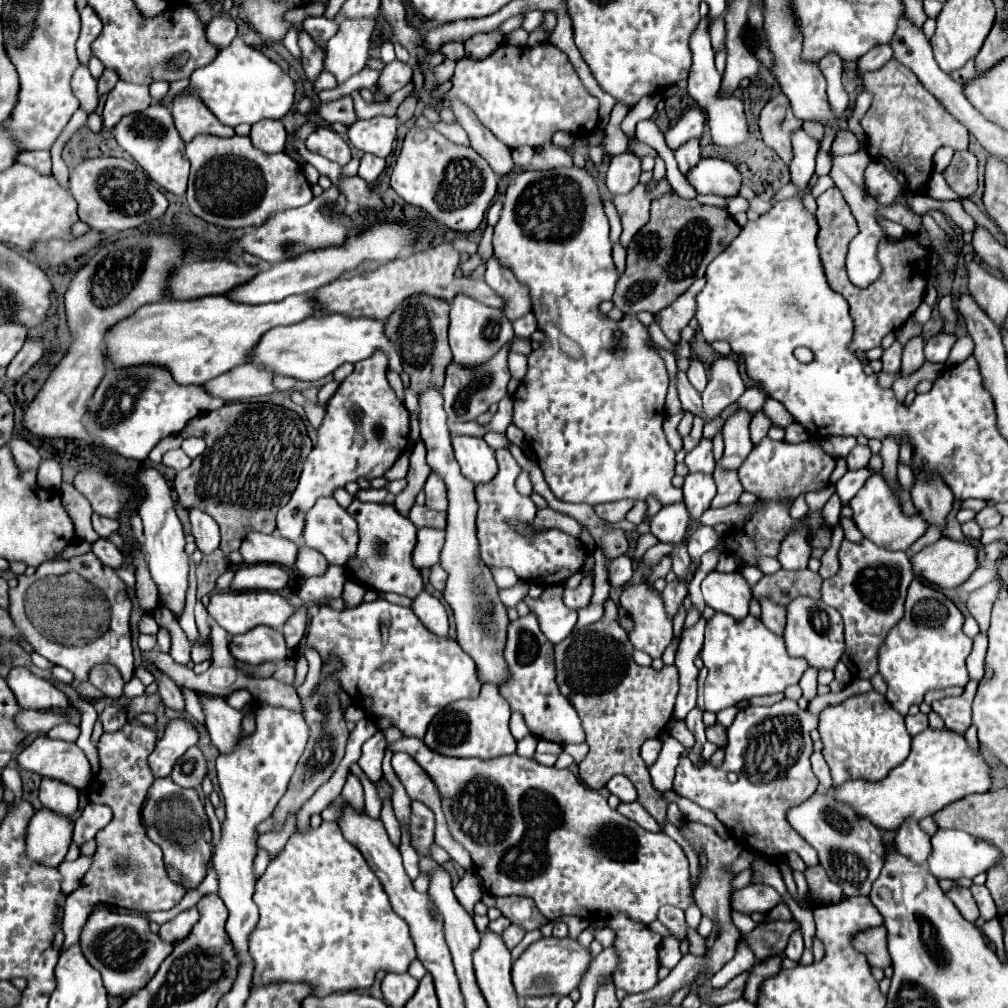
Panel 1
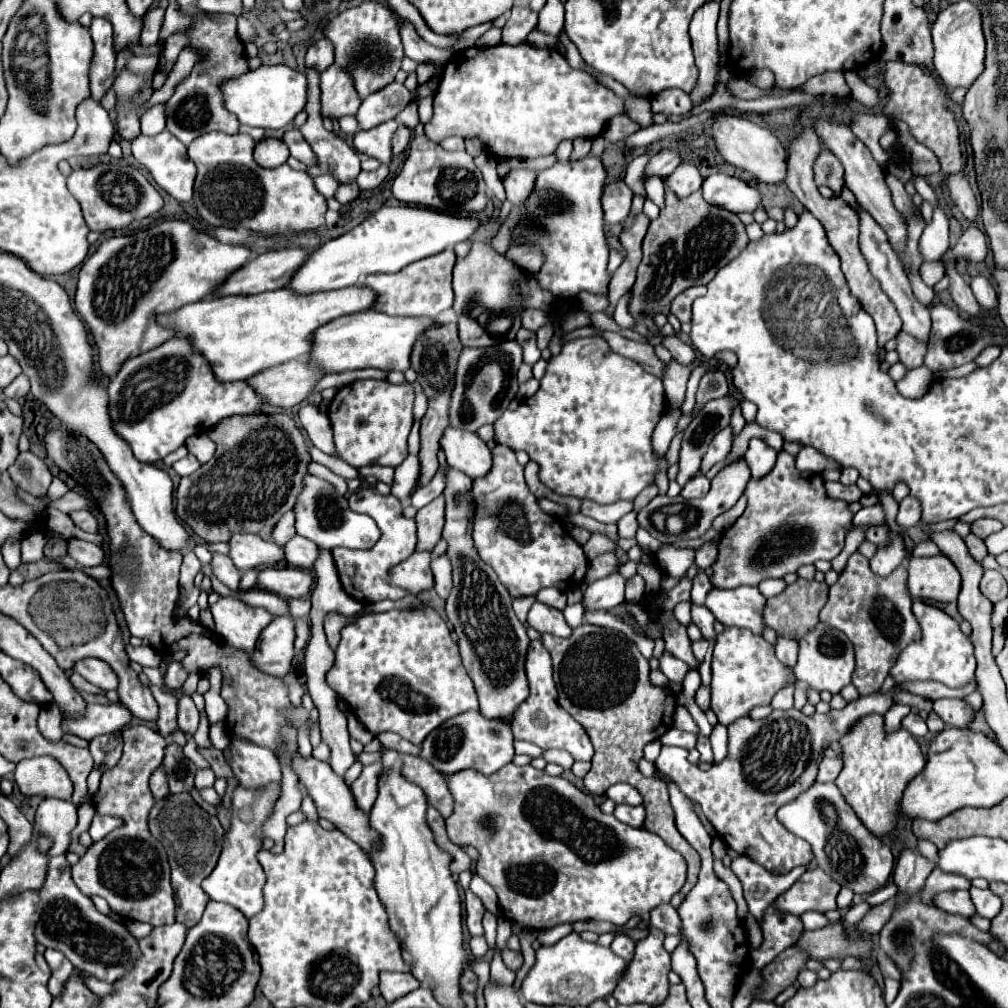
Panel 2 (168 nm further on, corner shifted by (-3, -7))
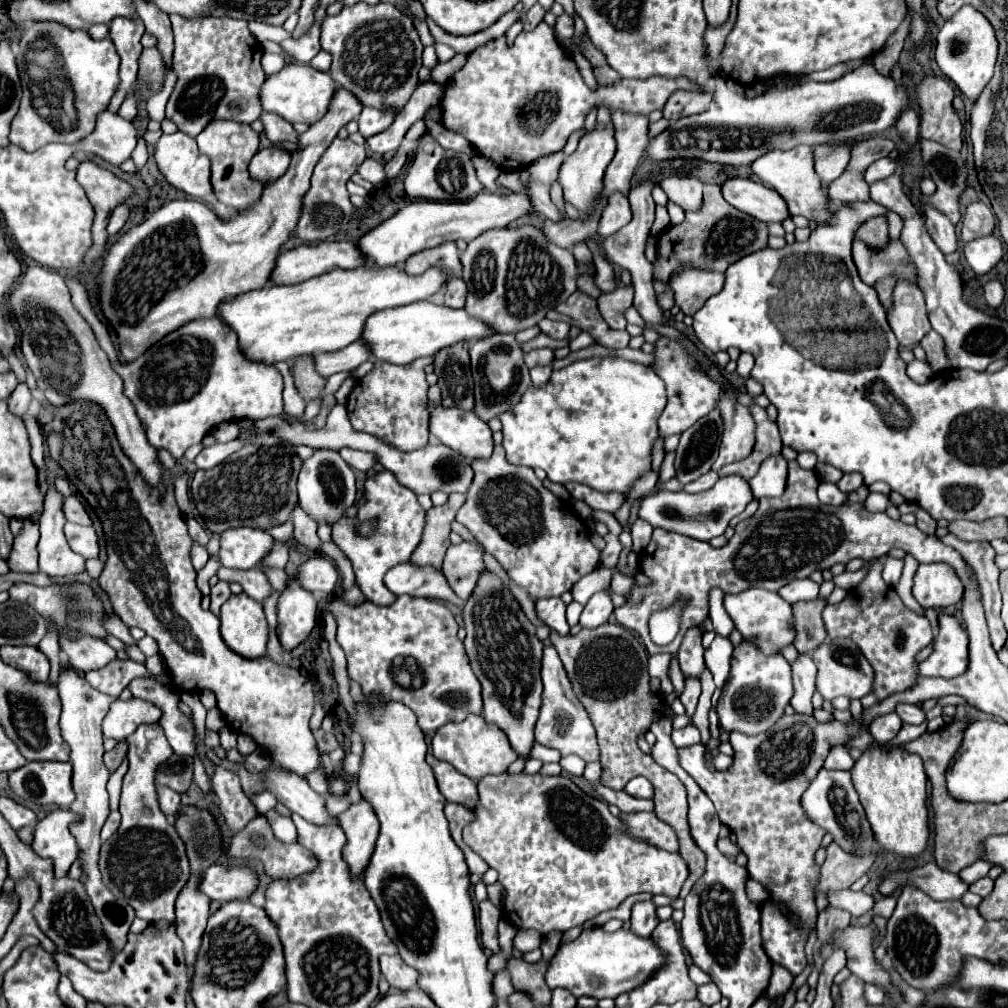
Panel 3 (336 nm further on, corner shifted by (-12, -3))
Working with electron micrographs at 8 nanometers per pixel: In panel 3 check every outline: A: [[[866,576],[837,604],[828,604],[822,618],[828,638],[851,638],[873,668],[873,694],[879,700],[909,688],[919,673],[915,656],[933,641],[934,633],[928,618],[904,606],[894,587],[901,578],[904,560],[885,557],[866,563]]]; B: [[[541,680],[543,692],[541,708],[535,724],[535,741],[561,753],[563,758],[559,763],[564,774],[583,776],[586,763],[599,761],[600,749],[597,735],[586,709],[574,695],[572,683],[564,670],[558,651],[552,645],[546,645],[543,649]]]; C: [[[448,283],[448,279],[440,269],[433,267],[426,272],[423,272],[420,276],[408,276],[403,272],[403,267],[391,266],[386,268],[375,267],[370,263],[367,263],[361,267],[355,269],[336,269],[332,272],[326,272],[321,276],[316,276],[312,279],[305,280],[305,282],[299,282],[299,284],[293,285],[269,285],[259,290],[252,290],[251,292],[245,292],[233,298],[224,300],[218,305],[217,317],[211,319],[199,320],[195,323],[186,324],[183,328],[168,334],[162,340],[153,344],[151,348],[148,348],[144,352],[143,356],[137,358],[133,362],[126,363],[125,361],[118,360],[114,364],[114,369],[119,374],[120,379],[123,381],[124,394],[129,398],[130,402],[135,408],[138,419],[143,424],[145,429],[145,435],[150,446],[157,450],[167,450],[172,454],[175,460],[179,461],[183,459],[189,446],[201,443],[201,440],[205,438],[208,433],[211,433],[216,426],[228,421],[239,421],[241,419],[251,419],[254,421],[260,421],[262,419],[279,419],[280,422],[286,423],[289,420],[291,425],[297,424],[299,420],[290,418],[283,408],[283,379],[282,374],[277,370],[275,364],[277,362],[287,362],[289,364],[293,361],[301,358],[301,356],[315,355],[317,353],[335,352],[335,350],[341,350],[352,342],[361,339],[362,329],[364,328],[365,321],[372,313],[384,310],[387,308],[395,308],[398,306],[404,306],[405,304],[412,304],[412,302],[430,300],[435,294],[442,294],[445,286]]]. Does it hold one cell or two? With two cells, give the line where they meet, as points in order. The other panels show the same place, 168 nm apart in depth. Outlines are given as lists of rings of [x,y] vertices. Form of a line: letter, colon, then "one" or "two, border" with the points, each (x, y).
A: two, border (883, 560), (881, 577), (893, 587)
B: two, border (563, 757), (568, 754), (574, 754), (587, 762)
C: two, border (217, 318), (221, 319), (235, 333), (237, 347), (247, 359), (274, 365)

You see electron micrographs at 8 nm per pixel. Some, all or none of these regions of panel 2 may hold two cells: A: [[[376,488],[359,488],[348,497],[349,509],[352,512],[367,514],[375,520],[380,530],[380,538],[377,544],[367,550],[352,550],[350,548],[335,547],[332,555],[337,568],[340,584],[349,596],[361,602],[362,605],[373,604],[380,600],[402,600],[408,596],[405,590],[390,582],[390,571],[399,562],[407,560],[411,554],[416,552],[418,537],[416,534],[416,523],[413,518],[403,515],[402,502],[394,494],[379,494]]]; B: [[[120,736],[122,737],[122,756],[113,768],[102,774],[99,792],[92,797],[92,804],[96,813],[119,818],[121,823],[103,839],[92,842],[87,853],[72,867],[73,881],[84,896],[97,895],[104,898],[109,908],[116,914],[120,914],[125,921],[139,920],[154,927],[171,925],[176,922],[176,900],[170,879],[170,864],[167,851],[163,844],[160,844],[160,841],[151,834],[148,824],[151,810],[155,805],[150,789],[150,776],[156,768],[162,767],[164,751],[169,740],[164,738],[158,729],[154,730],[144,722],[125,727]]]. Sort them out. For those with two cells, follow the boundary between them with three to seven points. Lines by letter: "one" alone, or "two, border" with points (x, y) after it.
A: one
B: one

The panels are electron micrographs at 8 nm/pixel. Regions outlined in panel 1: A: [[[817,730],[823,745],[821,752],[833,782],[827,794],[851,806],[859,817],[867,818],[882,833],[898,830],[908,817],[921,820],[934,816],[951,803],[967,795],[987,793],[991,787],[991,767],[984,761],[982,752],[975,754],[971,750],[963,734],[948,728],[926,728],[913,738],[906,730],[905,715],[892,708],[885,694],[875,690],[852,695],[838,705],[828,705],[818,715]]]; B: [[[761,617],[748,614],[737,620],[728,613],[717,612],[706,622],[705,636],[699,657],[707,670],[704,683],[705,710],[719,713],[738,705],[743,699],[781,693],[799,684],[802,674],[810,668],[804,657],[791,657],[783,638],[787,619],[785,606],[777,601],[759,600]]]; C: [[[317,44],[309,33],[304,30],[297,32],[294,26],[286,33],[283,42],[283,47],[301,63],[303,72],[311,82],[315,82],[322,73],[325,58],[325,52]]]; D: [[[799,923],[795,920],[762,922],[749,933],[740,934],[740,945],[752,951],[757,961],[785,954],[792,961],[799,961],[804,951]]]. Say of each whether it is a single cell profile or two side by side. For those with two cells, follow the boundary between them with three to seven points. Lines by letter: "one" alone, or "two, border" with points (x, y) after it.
A: two, border (912, 737), (908, 754), (883, 778), (879, 780), (850, 778), (833, 786)
B: two, border (761, 617), (763, 623), (770, 630), (776, 635), (782, 636)
C: two, border (298, 32), (297, 43), (301, 51), (300, 62)
D: two, border (798, 928), (788, 937), (783, 950), (784, 953)

